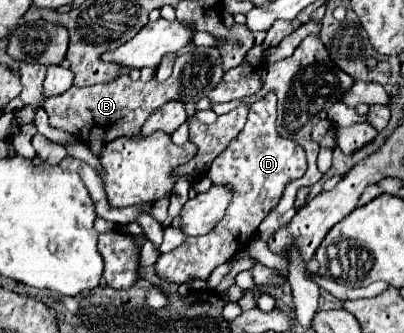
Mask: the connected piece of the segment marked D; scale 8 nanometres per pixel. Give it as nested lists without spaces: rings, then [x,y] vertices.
[[[268,93],[268,95],[262,97],[262,101],[256,101],[250,107],[250,115],[248,115],[248,121],[246,121],[242,133],[238,133],[238,137],[234,137],[228,143],[228,149],[224,149],[224,153],[220,153],[220,157],[216,157],[216,161],[212,161],[212,165],[208,169],[208,177],[212,179],[212,183],[228,183],[234,189],[234,197],[232,197],[232,201],[230,201],[230,205],[226,209],[224,219],[210,233],[206,233],[204,237],[188,237],[174,251],[162,253],[158,257],[158,263],[156,263],[156,273],[164,275],[166,279],[170,279],[174,283],[188,283],[194,277],[208,279],[208,275],[212,273],[214,267],[222,265],[234,253],[238,253],[238,251],[248,247],[248,241],[252,241],[254,235],[258,233],[260,221],[278,203],[278,199],[280,199],[280,195],[284,191],[284,185],[288,181],[298,179],[298,177],[304,175],[304,171],[306,171],[306,153],[304,153],[304,149],[296,141],[280,137],[276,133],[274,121],[276,121],[276,93]]]

